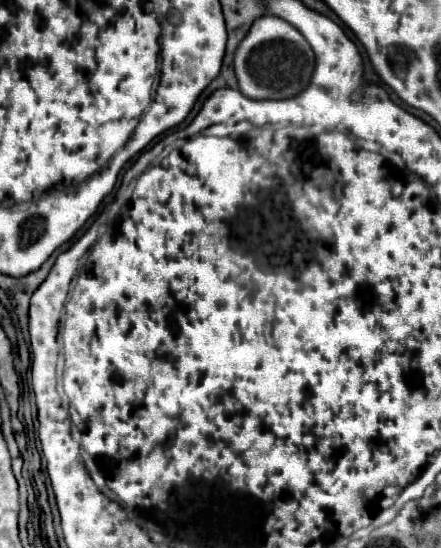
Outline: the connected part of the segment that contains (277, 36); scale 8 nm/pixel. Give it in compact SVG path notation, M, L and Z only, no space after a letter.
M262 16L252 24L234 54L234 74L238 90L254 100L290 98L308 86L314 70L314 52L304 36L276 16Z

